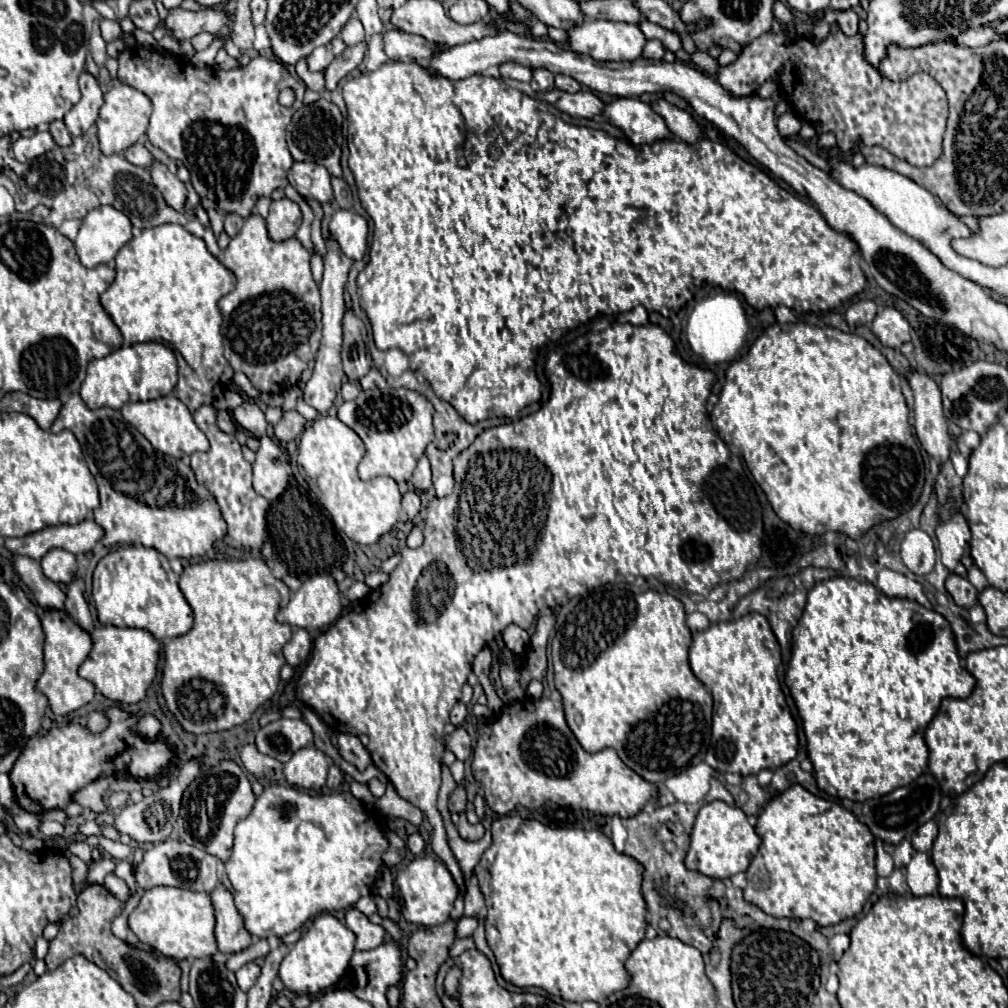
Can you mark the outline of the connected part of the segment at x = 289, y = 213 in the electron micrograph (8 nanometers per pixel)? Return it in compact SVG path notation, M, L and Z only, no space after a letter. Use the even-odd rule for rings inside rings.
M280 198L280 200L272 200L270 204L270 214L266 218L266 226L268 226L268 234L272 240L280 242L286 238L292 238L296 234L296 230L302 224L302 212L300 206L288 198Z

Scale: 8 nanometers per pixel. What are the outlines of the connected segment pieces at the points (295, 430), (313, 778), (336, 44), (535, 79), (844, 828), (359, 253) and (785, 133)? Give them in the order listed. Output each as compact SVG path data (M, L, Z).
M286 412L282 420L274 426L274 436L280 440L280 444L286 444L299 436L304 431L305 425L306 420L302 415L296 412Z
M316 746L300 748L300 752L296 752L292 760L284 764L284 776L292 786L320 790L326 784L328 764L330 760L326 760L326 754Z
M338 36L336 40L332 40L332 42L328 42L328 44L320 46L320 48L316 48L316 50L308 56L308 66L310 66L310 70L312 70L312 72L318 72L318 70L328 68L328 64L330 64L344 48L346 48L346 44L342 42L340 36Z
M536 68L536 72L532 72L532 80L530 80L530 88L534 92L546 92L554 88L554 74L548 72L546 68Z
M790 786L786 792L782 792L780 796L776 796L772 802L768 802L764 806L764 810L760 812L760 818L758 818L758 824L756 824L756 832L758 836L762 838L762 846L758 850L758 854L754 856L754 860L750 862L748 870L746 870L746 878L748 878L748 886L744 888L744 898L752 904L756 904L758 908L762 908L766 914L772 914L772 916L778 916L778 918L812 918L816 920L818 926L832 926L832 924L838 924L846 918L852 918L856 914L862 912L862 906L864 902L870 898L870 894L874 892L876 888L876 868L874 868L874 858L876 858L876 846L874 846L874 836L872 832L868 830L866 824L858 822L858 818L842 808L840 804L836 802L828 802L824 798L818 798L814 794L810 794L808 790L804 790L802 786Z
M336 210L330 220L330 234L338 240L342 252L352 260L362 260L368 244L368 222L352 210Z
M787 111L777 118L778 131L783 137L796 136L802 126L801 118L793 111Z

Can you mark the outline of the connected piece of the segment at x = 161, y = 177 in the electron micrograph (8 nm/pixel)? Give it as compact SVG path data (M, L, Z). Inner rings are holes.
M156 162L150 166L150 176L152 182L156 184L156 188L162 192L164 200L178 212L184 210L186 204L186 186L178 180L176 174L172 174L164 164Z

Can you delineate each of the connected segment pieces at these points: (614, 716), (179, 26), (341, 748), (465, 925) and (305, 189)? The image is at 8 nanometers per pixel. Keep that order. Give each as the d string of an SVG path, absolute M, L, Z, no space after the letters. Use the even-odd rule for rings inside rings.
M602 586L596 588L584 596L572 598L560 612L558 616L558 626L556 626L556 636L552 640L552 662L554 662L554 682L556 690L562 694L564 700L564 712L566 712L566 722L582 748L586 752L600 752L604 748L614 748L620 756L620 760L630 766L636 774L640 774L648 782L664 782L670 776L676 776L680 772L686 772L690 766L696 766L704 760L706 754L706 744L710 742L710 728L712 728L712 696L708 688L694 676L690 670L688 662L688 648L692 644L690 630L686 626L686 614L684 614L684 604L670 596L670 594L660 594L654 590L646 590L640 594L634 594L624 588L616 586Z
M184 8L170 10L166 26L174 32L178 40L190 40L200 32L216 34L222 26L226 26L230 16L222 8L202 8L198 12L188 12Z
M338 734L338 752L346 762L354 764L358 770L364 770L368 764L372 764L368 750L354 734Z
M462 916L462 918L458 920L456 934L458 934L460 938L464 938L464 936L470 936L470 934L476 930L478 922L480 922L480 916L472 916L472 918L466 918L466 916Z
M294 162L288 172L288 180L304 198L318 200L320 204L334 200L332 186L330 186L330 174L320 164Z

